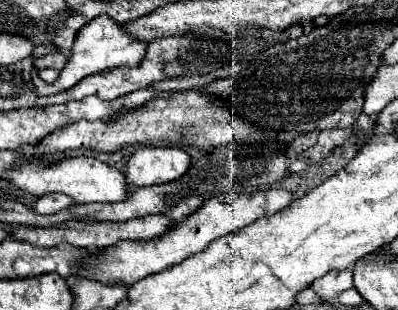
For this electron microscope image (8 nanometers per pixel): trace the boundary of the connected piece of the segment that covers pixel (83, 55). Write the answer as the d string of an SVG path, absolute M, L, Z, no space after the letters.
M97 17L95 21L91 21L91 25L83 25L83 29L79 33L75 33L75 45L71 47L71 55L67 57L65 67L59 71L59 77L53 83L47 83L39 77L39 69L31 71L33 77L33 85L35 85L35 93L39 95L55 95L61 91L71 89L73 85L77 85L83 77L93 75L93 73L103 73L115 67L135 67L143 61L145 57L145 49L147 45L141 41L135 41L133 37L129 37L123 31L123 25L111 21L109 17Z

